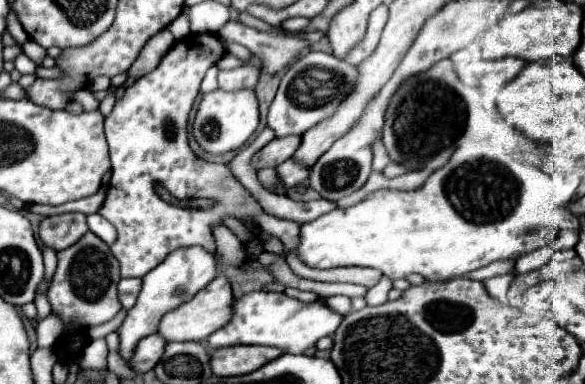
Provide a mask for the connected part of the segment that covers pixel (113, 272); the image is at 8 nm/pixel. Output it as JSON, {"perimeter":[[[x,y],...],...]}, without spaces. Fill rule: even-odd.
{"perimeter":[[[91,231],[83,235],[79,243],[59,251],[57,259],[59,259],[59,265],[49,285],[47,299],[51,303],[53,313],[63,321],[63,327],[65,327],[59,349],[67,357],[77,357],[89,341],[87,331],[91,327],[111,321],[123,307],[119,305],[119,297],[117,297],[117,285],[121,281],[119,261],[111,255],[109,245],[105,245]]]}

